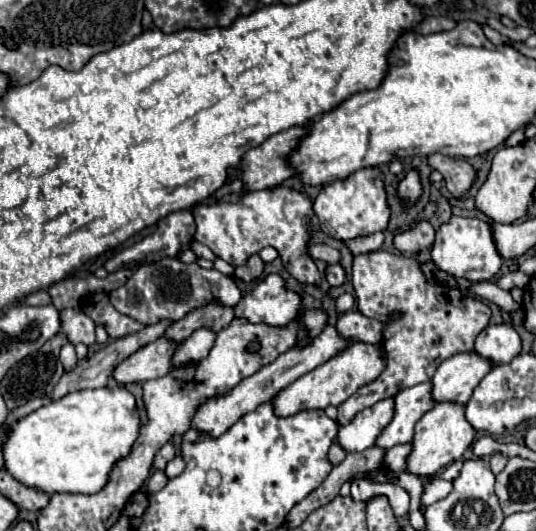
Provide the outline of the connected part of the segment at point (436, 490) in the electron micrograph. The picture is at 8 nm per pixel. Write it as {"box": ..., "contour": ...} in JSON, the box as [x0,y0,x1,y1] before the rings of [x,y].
{"box":[421,476,451,506],"contour":[[[429,476],[429,480],[425,482],[425,488],[423,488],[423,494],[421,494],[421,504],[423,506],[429,506],[441,498],[445,498],[449,492],[451,492],[451,482],[439,478],[439,476]]]}

